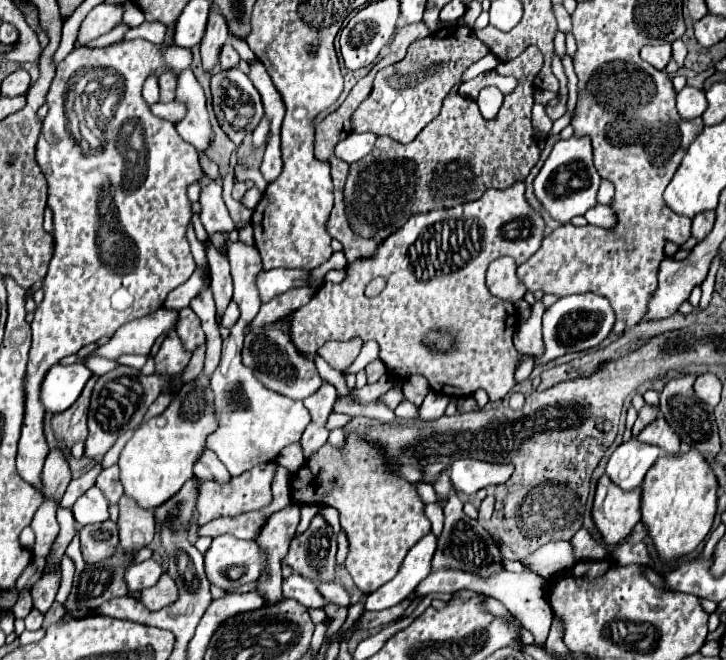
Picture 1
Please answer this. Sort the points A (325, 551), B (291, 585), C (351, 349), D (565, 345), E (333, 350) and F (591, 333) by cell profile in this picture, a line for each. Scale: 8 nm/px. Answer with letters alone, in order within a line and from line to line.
A
B
C E
D F

